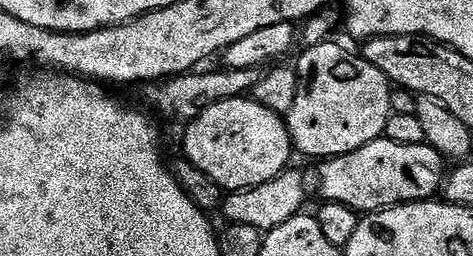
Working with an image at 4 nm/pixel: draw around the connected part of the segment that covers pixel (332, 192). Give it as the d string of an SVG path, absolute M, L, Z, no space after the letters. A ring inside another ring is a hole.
M379 139L345 156L325 159L320 168L321 201L345 204L357 214L371 214L397 204L419 204L441 195L445 157L428 143L403 144Z

